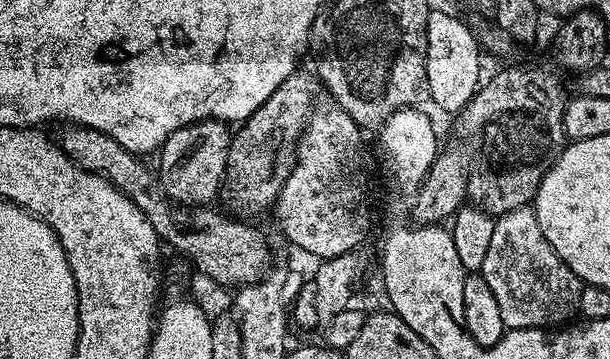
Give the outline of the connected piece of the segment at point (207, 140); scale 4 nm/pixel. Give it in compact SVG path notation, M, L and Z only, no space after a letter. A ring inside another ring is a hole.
M205 119L173 132L164 142L159 157L157 178L166 195L181 205L199 206L212 203L220 186L222 189L229 158L232 133L223 122Z

